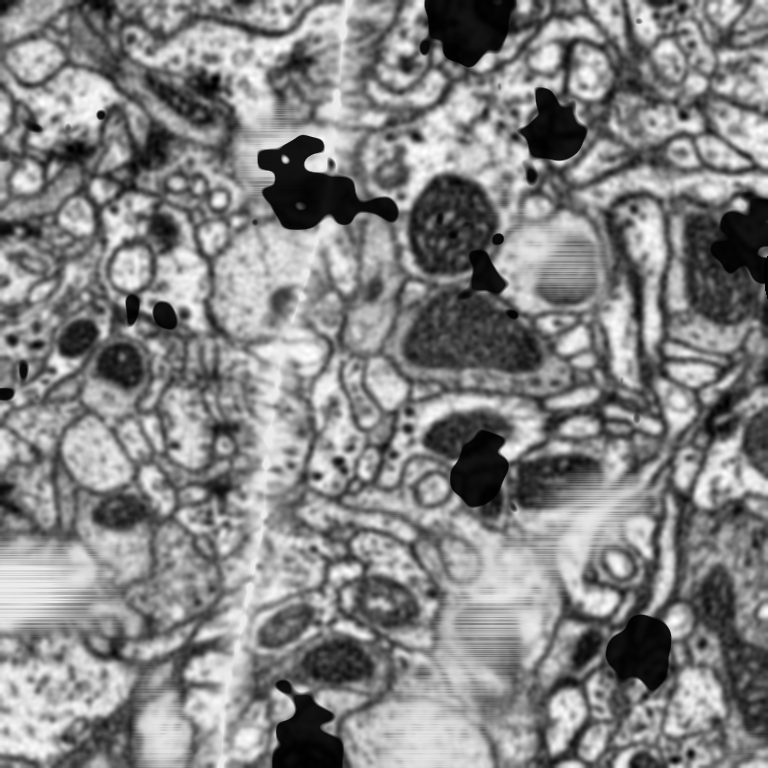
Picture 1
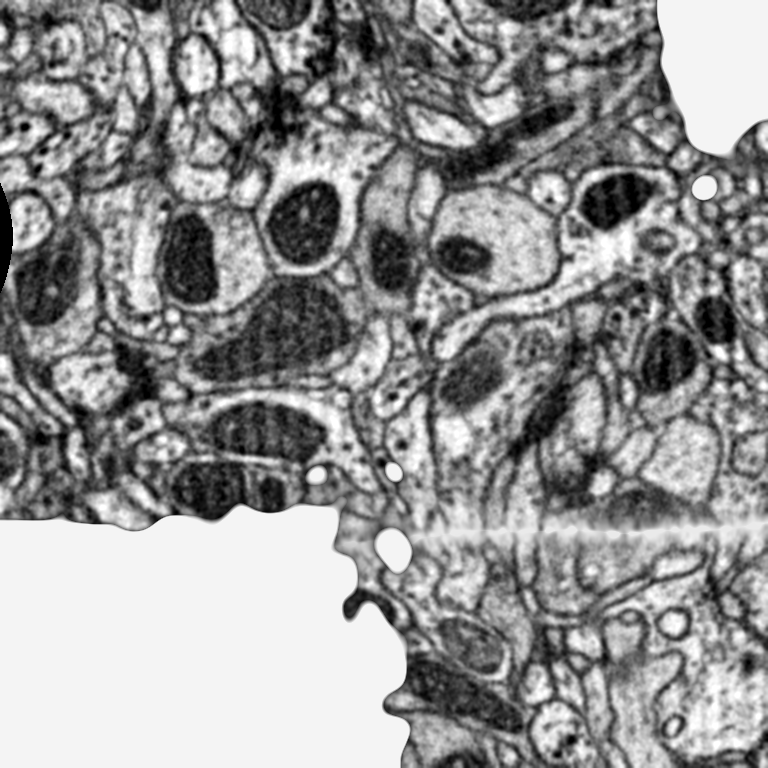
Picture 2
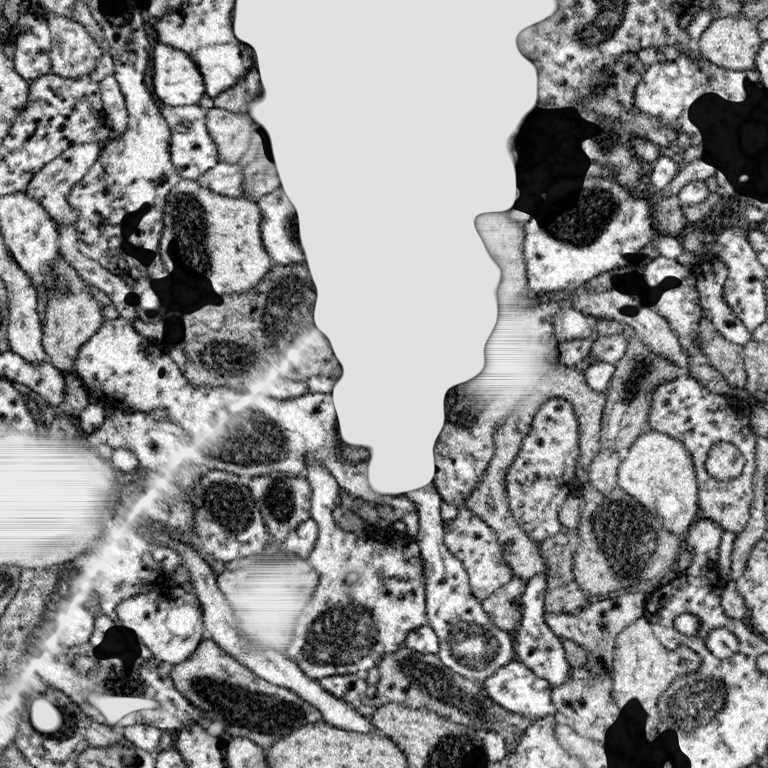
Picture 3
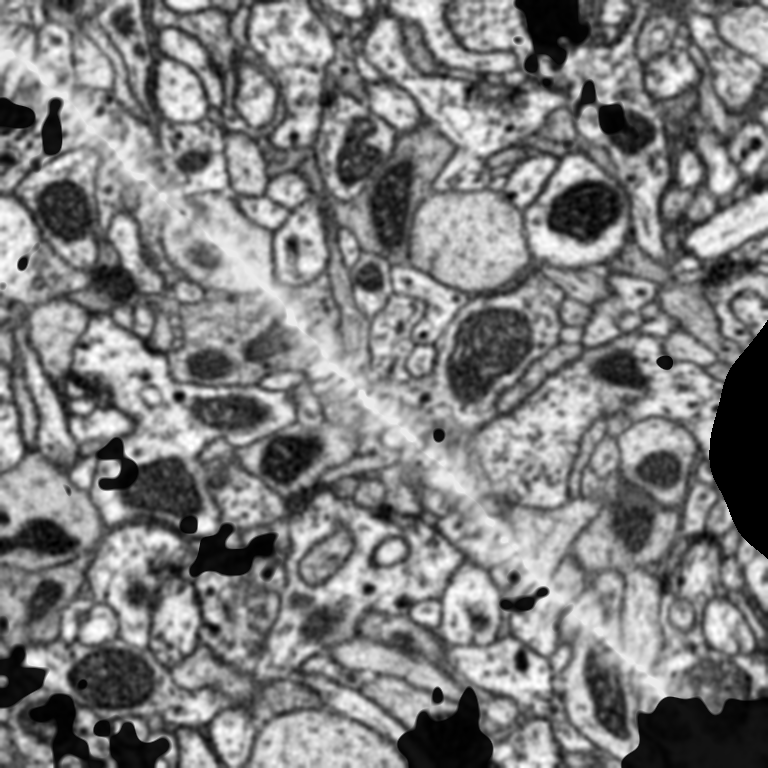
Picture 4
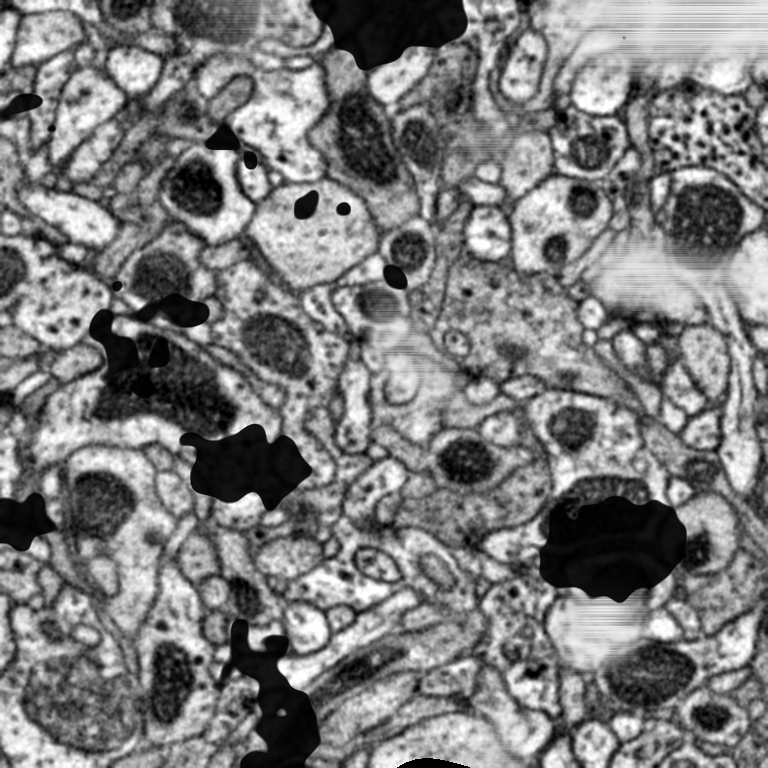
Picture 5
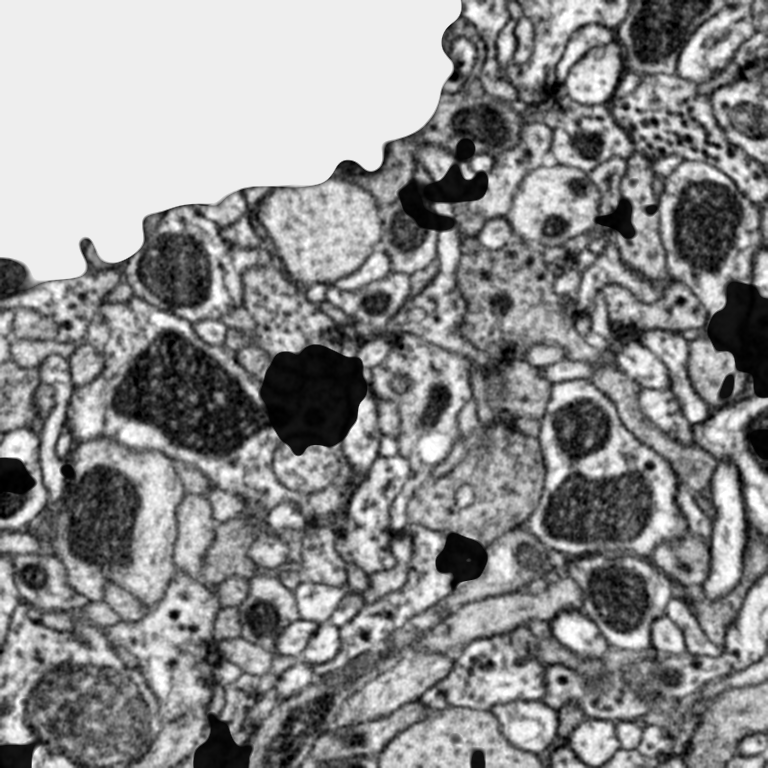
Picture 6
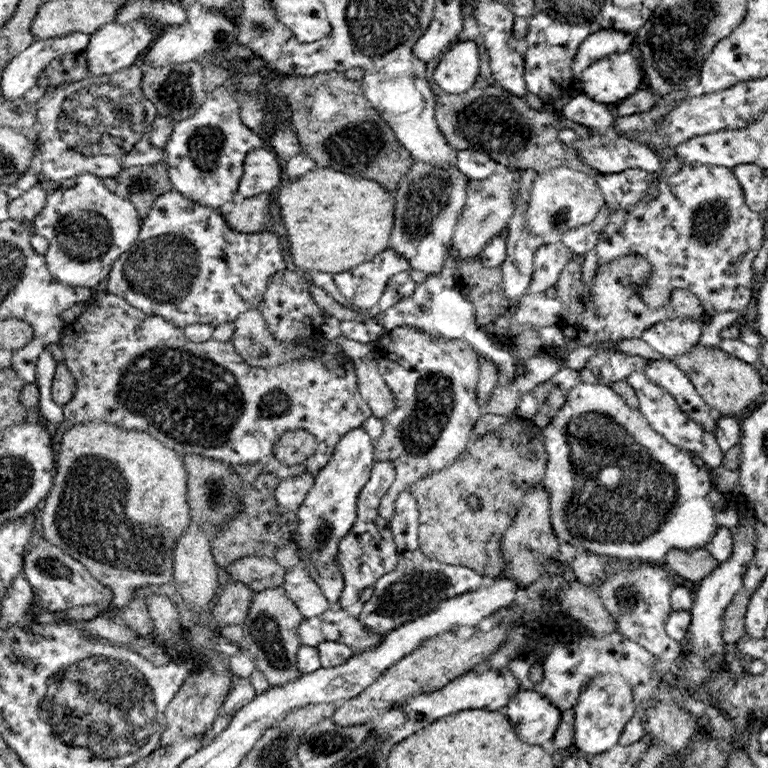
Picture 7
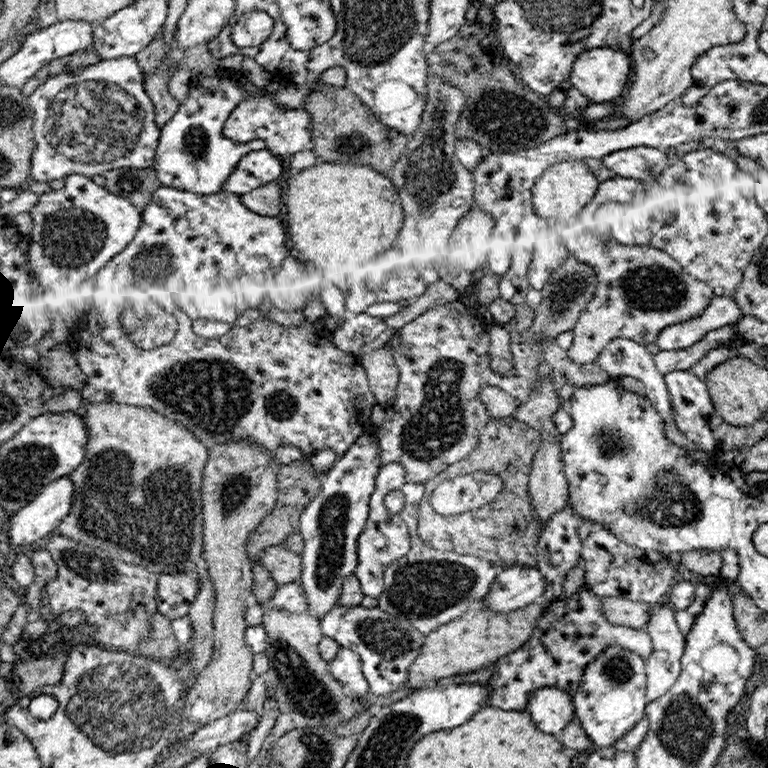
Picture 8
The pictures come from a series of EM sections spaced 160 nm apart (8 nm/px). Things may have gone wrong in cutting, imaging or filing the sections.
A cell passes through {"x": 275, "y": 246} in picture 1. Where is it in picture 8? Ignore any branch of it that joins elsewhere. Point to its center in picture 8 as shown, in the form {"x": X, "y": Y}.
{"x": 339, "y": 213}

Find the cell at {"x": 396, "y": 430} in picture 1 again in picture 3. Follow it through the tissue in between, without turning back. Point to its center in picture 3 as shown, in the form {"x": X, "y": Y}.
{"x": 257, "y": 437}

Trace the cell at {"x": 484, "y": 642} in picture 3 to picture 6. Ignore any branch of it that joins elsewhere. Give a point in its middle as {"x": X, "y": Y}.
{"x": 324, "y": 646}

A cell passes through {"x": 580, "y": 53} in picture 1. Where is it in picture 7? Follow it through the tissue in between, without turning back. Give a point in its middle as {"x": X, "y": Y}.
{"x": 612, "y": 79}

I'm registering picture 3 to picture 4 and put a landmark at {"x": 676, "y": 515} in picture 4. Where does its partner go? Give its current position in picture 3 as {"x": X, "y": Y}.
{"x": 674, "y": 555}

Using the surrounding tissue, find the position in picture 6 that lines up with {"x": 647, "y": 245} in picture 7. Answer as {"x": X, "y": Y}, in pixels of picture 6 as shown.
{"x": 648, "y": 242}

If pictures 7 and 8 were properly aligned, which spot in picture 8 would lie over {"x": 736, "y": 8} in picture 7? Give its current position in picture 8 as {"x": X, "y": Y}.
{"x": 727, "y": 9}

